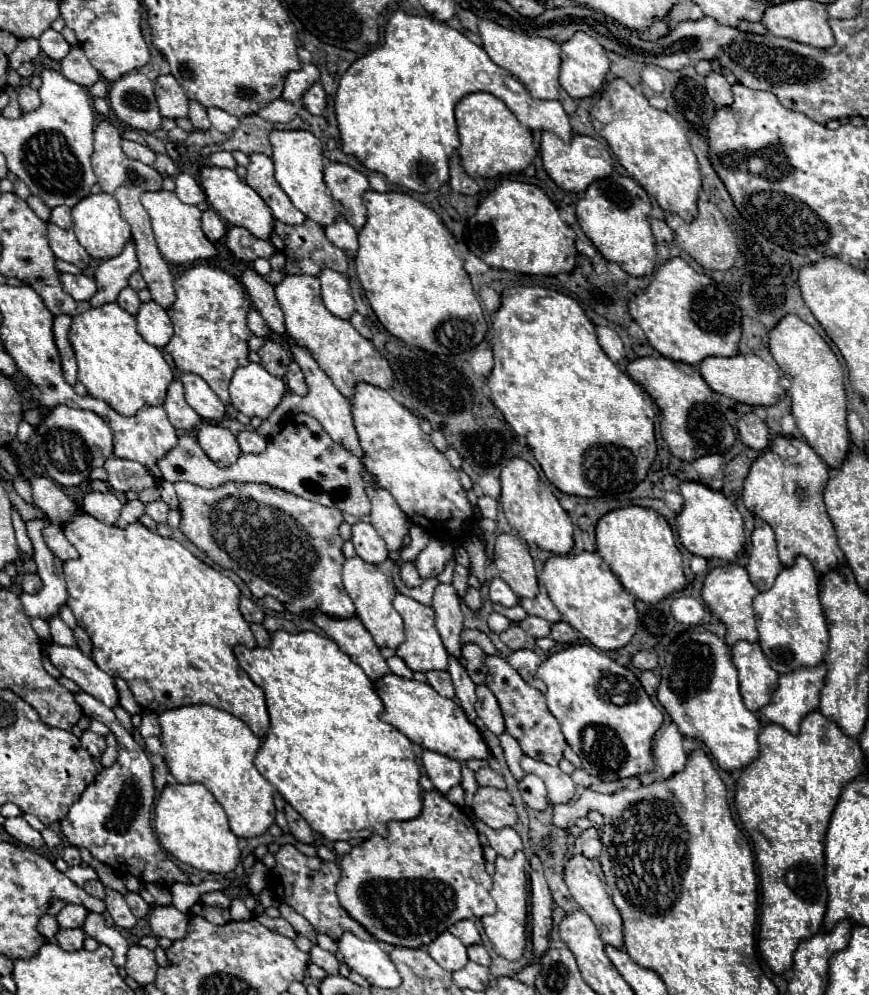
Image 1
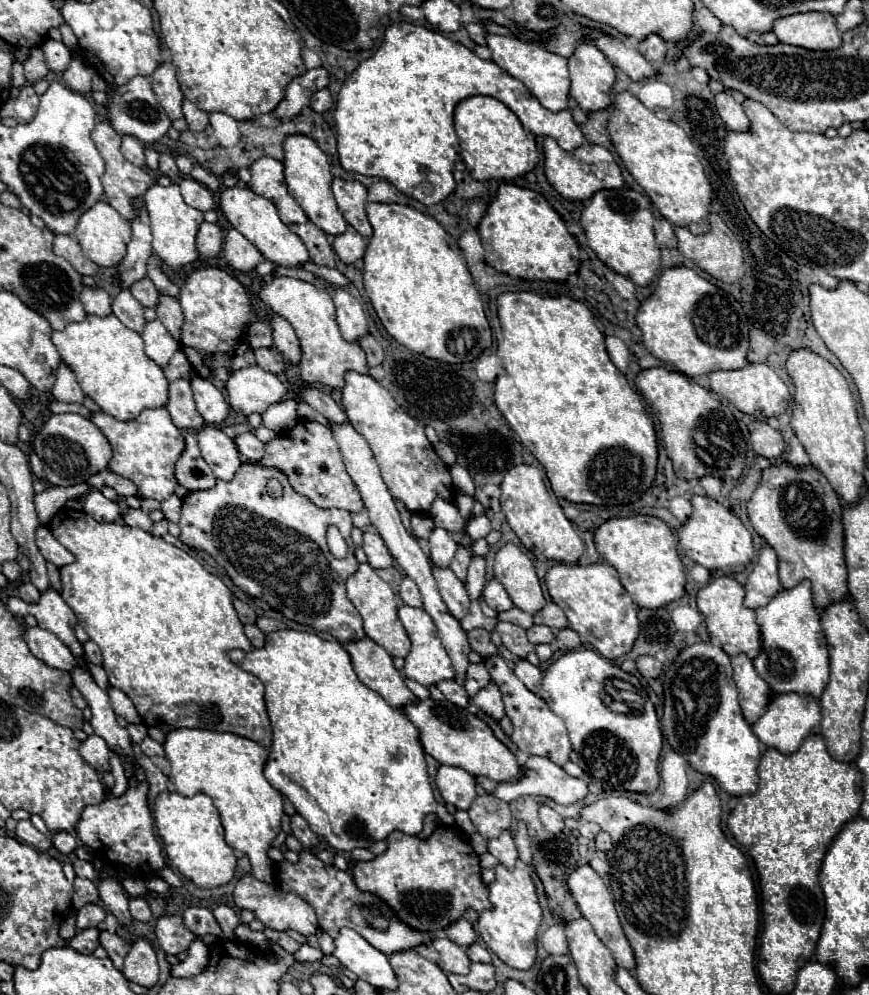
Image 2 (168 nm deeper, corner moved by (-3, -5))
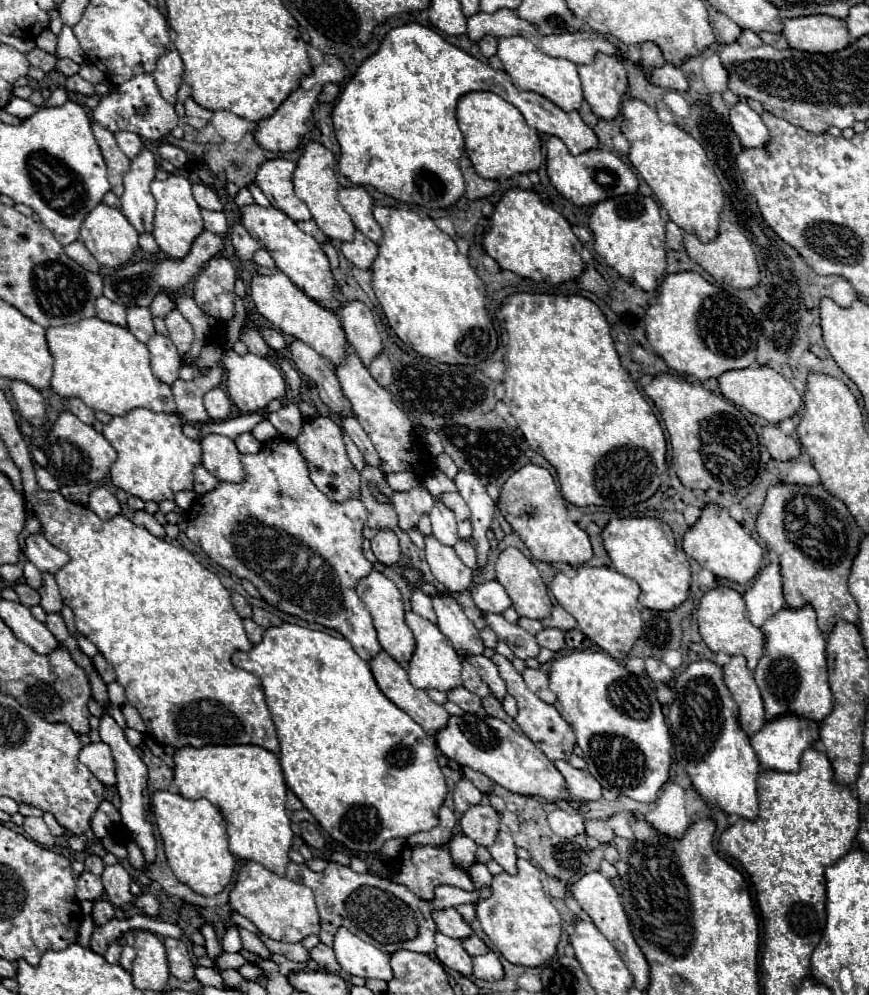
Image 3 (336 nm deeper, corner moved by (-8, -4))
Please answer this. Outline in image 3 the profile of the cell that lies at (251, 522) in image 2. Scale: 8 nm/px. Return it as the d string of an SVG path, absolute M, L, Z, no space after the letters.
M278 437L278 439L272 439L272 441L264 443L262 451L256 453L256 455L242 455L242 465L244 465L244 471L246 471L242 483L234 485L234 483L220 481L218 487L216 487L214 491L210 491L210 493L206 493L206 495L200 495L200 497L192 503L192 507L190 507L190 511L188 511L188 527L186 527L186 531L184 531L186 537L188 537L192 543L200 545L200 547L206 551L206 555L208 555L210 559L214 559L214 561L216 561L218 565L222 565L224 569L228 569L232 575L236 575L236 577L240 577L240 579L252 581L254 587L262 593L262 597L264 597L270 605L274 605L276 609L280 609L280 611L284 611L284 613L288 613L288 615L300 617L300 619L304 619L304 621L308 621L308 623L318 623L318 625L322 625L322 627L328 627L328 629L338 631L340 635L344 635L344 637L350 641L350 645L354 647L354 651L356 651L364 661L370 661L382 647L380 647L380 643L378 643L376 629L374 629L374 625L372 625L372 617L370 617L368 609L364 607L364 603L358 599L358 595L356 595L356 591L354 591L354 587L358 585L358 581L360 581L362 577L366 577L366 575L372 571L372 563L368 563L368 561L364 559L364 555L362 555L362 541L364 541L362 529L364 529L364 523L366 523L366 509L364 509L362 501L358 501L358 499L350 499L350 501L344 501L344 503L330 501L330 499L328 499L320 489L316 489L316 485L310 481L306 461L304 461L304 457L300 455L300 451L298 451L290 441L286 441L284 437Z

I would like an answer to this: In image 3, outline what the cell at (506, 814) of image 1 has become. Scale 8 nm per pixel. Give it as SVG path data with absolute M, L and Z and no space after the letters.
M472 805L460 817L460 827L478 845L490 847L498 835L500 821L502 821L502 813L492 805Z

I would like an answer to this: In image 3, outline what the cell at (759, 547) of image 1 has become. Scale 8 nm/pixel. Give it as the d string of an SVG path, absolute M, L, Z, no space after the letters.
M768 563L766 567L760 569L756 579L744 593L744 601L746 601L746 617L756 627L762 627L770 615L774 615L778 609L784 607L782 577L778 563Z

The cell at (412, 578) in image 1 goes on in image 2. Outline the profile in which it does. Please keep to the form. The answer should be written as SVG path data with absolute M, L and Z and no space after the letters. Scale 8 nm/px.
M405 576L405 578L403 578L399 594L401 594L401 600L403 600L407 606L413 606L413 608L421 608L421 606L423 606L423 604L421 604L419 588L417 588L417 584L415 584L409 576Z

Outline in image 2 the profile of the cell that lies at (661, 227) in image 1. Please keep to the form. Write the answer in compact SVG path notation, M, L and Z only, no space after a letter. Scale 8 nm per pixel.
M659 220L655 226L655 238L661 248L677 248L677 236L673 232L673 226L667 220Z

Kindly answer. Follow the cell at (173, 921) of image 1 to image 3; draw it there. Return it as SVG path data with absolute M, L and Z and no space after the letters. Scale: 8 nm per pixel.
M164 939L166 945L166 955L168 955L168 965L170 965L170 973L176 979L194 979L194 963L188 957L188 947L184 945L184 941L180 939Z

